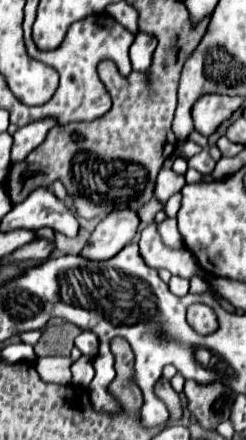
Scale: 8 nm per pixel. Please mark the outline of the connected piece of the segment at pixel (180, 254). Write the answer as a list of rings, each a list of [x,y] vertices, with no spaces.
[[[150,223],[142,231],[140,255],[150,267],[168,269],[172,275],[186,277],[186,279],[190,279],[194,275],[194,271],[198,269],[198,263],[190,249],[186,249],[186,247],[174,249],[174,247],[164,245],[164,241],[158,233],[158,223]]]

